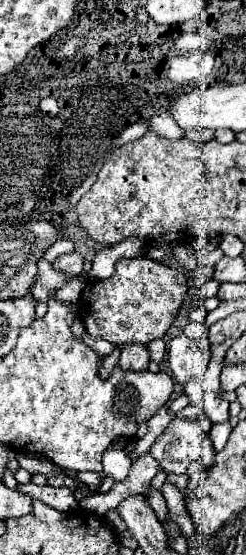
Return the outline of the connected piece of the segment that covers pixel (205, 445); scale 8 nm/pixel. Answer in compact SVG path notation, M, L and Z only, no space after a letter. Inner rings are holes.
M176 417L166 431L154 441L150 455L160 463L166 473L186 473L192 461L202 461L210 467L214 461L212 439L202 433L196 419Z

